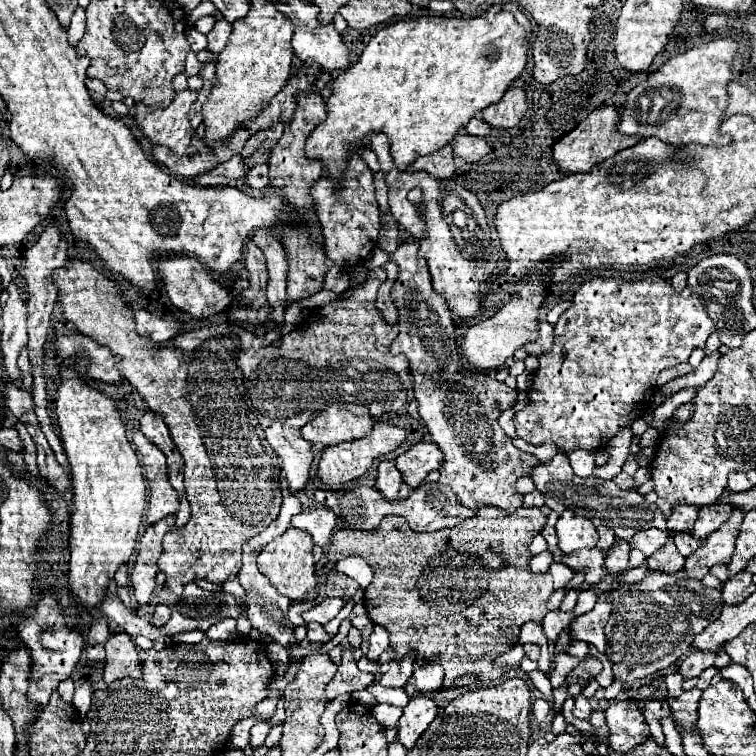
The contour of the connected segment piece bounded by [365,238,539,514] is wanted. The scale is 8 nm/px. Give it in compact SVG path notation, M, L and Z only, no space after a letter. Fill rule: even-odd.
M411 238L390 256L376 246L374 255L372 252L365 261L369 269L380 267L380 263L389 260L399 266L399 276L391 290L395 306L399 308L399 336L391 344L391 352L407 356L419 416L445 456L445 462L439 468L439 482L451 486L463 506L499 506L507 514L513 514L522 506L523 500L523 496L515 494L515 480L527 476L531 468L539 464L533 454L517 450L497 422L499 414L515 404L517 390L487 374L471 374L463 370L451 312L447 310L441 294L433 290L427 264L419 258L417 250L419 244Z

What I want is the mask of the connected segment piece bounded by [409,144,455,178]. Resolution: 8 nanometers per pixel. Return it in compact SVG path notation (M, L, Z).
M451 144L443 146L443 150L435 150L427 156L415 158L415 162L409 166L409 170L427 170L431 176L437 178L451 178L453 176L453 148Z

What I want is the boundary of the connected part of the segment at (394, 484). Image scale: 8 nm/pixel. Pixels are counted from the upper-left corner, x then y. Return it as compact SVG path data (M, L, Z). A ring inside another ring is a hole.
M381 460L379 462L379 472L377 472L377 482L375 488L387 498L387 500L395 500L399 494L399 486L401 486L401 474L395 468L395 464L391 460Z

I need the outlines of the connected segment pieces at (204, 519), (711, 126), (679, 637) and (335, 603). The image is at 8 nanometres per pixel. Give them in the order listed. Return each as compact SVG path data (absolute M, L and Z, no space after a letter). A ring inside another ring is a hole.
M185 490L191 504L191 518L185 526L173 528L163 538L163 554L157 562L159 570L167 576L167 586L181 596L187 582L207 580L223 584L237 576L241 568L243 544L263 532L273 518L265 514L245 514L243 510L223 510L223 498L211 490Z
M713 40L667 58L657 72L627 94L625 106L619 108L621 118L617 130L627 136L653 136L671 146L725 146L731 142L731 138L719 134L717 128L723 122L723 110L727 106L725 84L731 78L729 68L737 46L735 40Z
M649 572L637 584L623 584L619 596L613 602L611 618L605 626L607 658L613 666L615 680L605 688L605 698L613 700L625 682L641 680L655 674L655 664L665 664L665 668L683 660L687 654L695 652L691 646L695 634L703 632L719 616L719 590L705 588L699 580L685 578L681 572ZM659 646L663 646L663 662L659 660Z
M325 598L317 606L313 606L309 612L303 612L303 620L305 622L327 624L331 618L335 618L339 614L339 610L343 606L345 606L345 600L343 598Z

